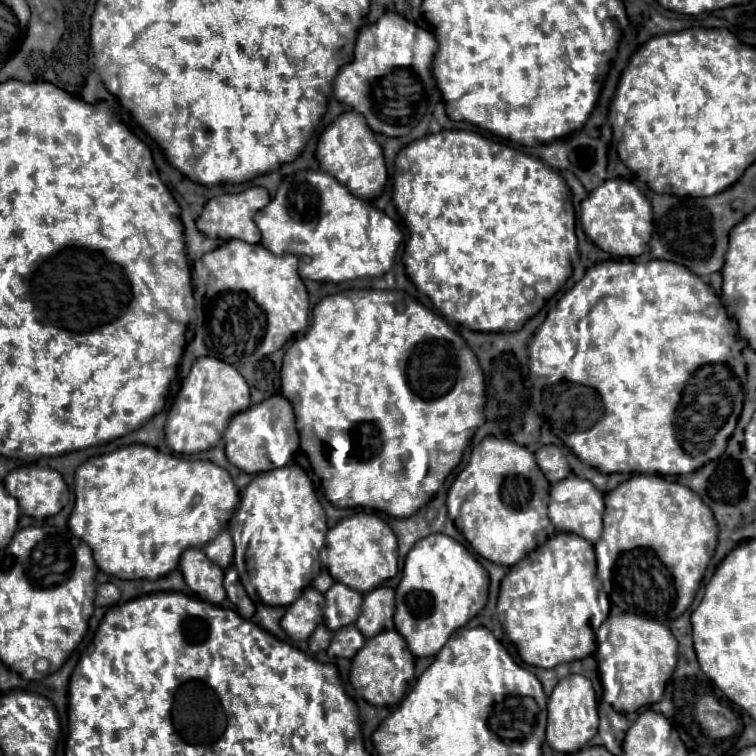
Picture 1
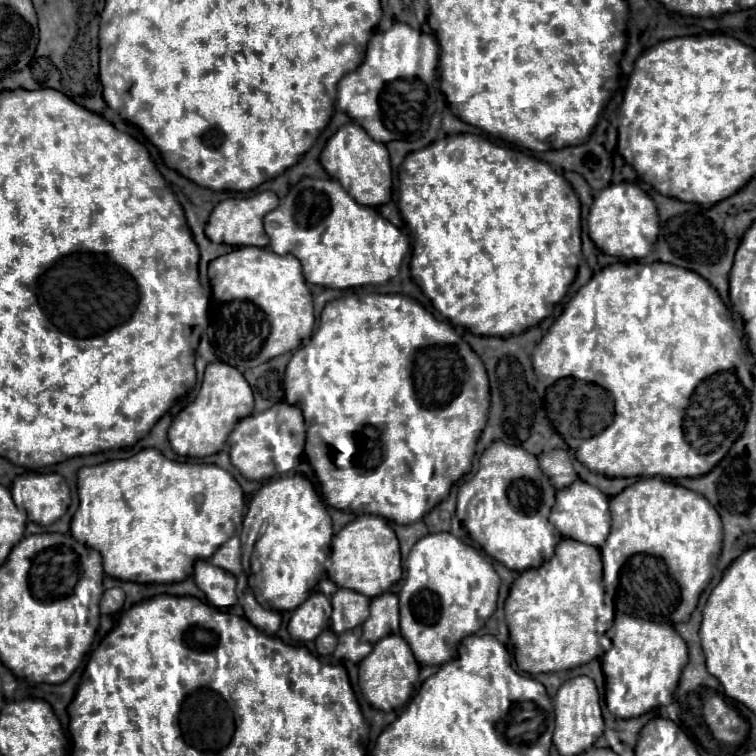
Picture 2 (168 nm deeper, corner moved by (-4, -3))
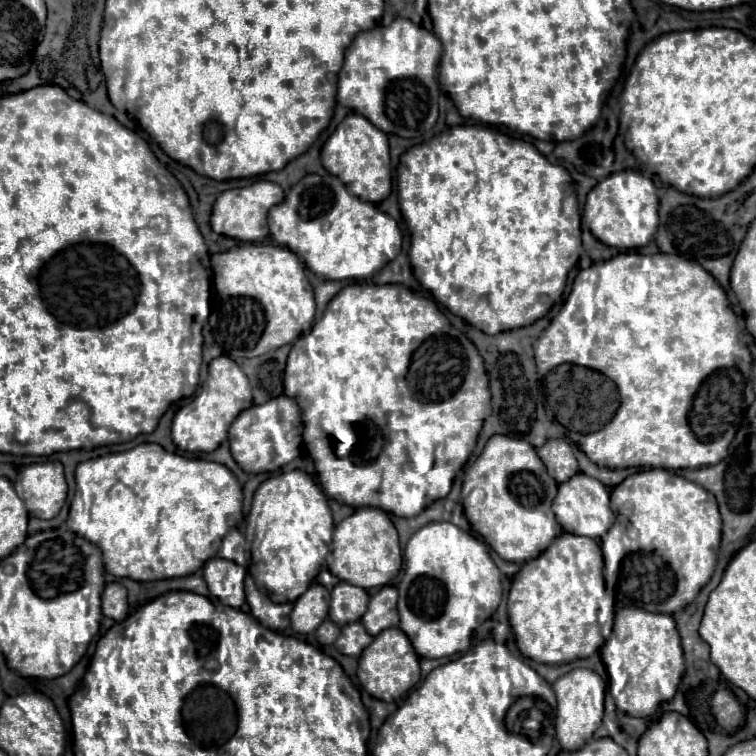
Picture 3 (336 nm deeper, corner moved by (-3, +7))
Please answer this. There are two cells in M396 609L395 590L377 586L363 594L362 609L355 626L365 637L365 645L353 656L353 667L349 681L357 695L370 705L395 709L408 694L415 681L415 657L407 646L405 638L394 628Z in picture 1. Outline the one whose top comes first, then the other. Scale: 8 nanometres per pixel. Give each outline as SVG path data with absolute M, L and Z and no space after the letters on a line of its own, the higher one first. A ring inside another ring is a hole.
M377 586L363 594L362 609L355 626L365 640L385 630L394 629L396 609L395 590L391 587Z
M385 630L365 641L365 645L353 656L349 681L357 695L370 705L395 709L408 694L415 681L415 657L405 638L395 630Z

